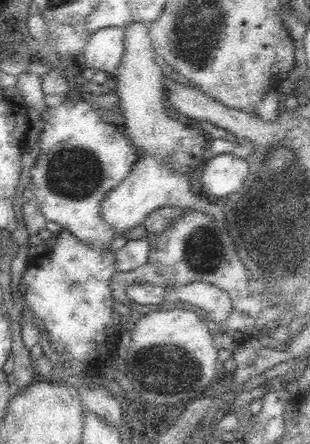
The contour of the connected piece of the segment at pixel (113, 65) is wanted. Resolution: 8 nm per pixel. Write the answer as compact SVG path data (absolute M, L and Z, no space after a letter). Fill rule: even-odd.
M123 27L94 31L80 53L80 64L86 74L95 70L102 70L108 75L116 74L124 56L124 40L126 34Z

